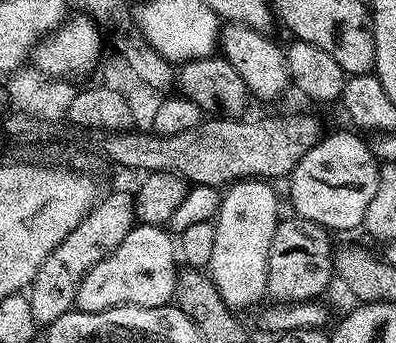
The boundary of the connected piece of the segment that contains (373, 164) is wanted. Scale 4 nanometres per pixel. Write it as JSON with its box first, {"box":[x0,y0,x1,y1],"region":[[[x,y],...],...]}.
{"box":[287,131,380,233],"region":[[[336,131],[333,135],[325,134],[312,146],[310,153],[298,161],[287,180],[288,195],[296,210],[293,212],[299,218],[314,221],[332,233],[352,231],[363,224],[379,180],[380,163],[372,154],[371,146],[348,131]]]}

